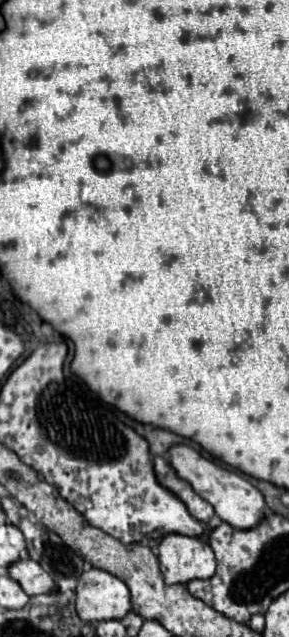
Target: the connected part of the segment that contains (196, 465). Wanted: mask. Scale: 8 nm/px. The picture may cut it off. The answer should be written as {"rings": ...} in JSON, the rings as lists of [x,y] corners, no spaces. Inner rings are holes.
{"rings":[[[173,444],[169,448],[169,464],[175,468],[177,476],[185,482],[191,484],[191,488],[203,498],[207,500],[213,508],[215,508],[215,514],[231,524],[233,528],[239,528],[239,530],[247,530],[247,528],[253,528],[259,524],[259,520],[265,516],[265,500],[263,500],[263,494],[249,482],[245,480],[243,476],[231,472],[231,470],[225,470],[221,468],[219,464],[203,458],[197,450],[193,450],[191,446],[185,446],[185,444]]]}

